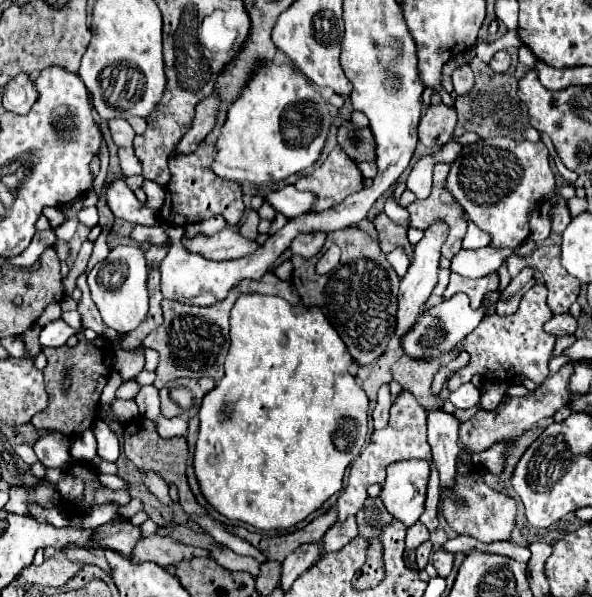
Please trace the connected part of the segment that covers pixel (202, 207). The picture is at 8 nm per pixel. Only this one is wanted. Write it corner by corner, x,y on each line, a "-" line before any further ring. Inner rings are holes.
212,131
208,135
208,139
202,141
194,153
176,155
168,161
172,179
164,187
166,199
164,199
164,205
160,207
162,221
166,221
170,225
182,225
182,227
190,225
190,223
200,223
200,221
216,217
216,215
222,215
228,221
228,225
236,225
240,221
240,217
244,213
240,185
220,179
210,169
210,163
214,157
214,137
216,135
218,135
218,131

